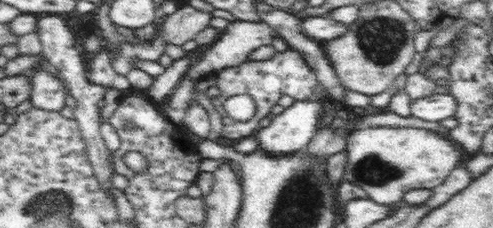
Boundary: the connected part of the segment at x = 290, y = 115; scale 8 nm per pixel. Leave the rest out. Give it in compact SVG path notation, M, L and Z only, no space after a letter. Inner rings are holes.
M297 100L294 104L286 108L283 113L273 116L271 126L260 127L253 135L257 141L257 152L271 153L272 156L289 156L289 154L299 153L309 144L315 136L319 116L321 116L321 104L307 104L309 100Z

